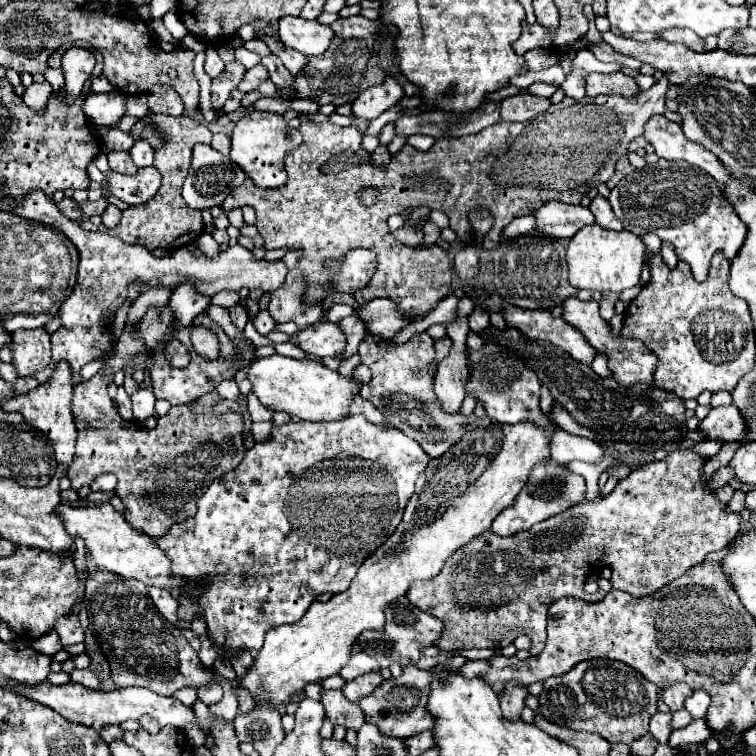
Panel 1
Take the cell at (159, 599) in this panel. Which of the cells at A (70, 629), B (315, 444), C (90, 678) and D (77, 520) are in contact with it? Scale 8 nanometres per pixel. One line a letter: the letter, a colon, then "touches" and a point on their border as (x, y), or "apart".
A: apart
B: touches (177, 610)
C: apart
D: touches (165, 589)

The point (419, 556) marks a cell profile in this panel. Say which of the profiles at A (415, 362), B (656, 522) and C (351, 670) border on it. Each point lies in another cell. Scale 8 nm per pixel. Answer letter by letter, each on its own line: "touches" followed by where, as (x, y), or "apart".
A: touches (451, 446)
B: touches (446, 559)
C: touches (345, 664)

